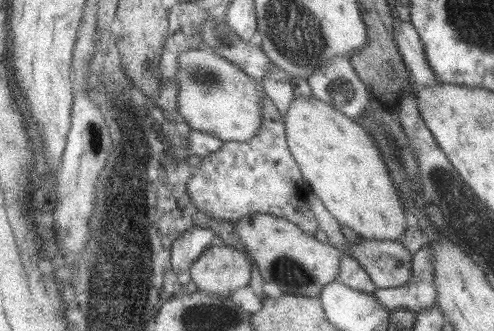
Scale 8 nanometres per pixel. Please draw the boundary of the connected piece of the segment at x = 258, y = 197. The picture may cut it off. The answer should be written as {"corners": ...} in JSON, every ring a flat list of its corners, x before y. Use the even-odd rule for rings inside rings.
{"corners":[[270,96,264,98,261,104,263,105,263,122,256,135,250,141,224,142,218,151,203,157,199,168,192,172,187,181,189,197,193,199,202,213,206,213,212,219,235,221,251,216,252,213,267,213,293,221,306,233,312,236,316,235,316,231,320,230,320,225,318,225,318,219,314,217,314,211,310,209,310,201,308,201,308,195,312,190,300,169,300,165,292,155,287,140,284,115]]}

